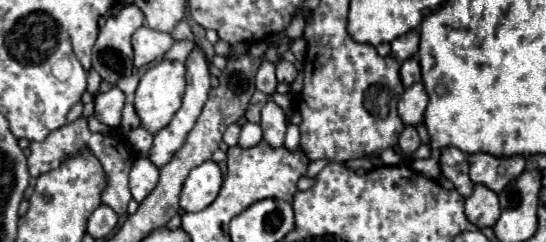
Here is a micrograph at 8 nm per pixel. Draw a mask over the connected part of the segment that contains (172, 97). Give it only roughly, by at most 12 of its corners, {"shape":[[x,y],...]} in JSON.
{"shape":[[160,60],[136,88],[150,134],[166,128],[186,88],[184,64]]}

